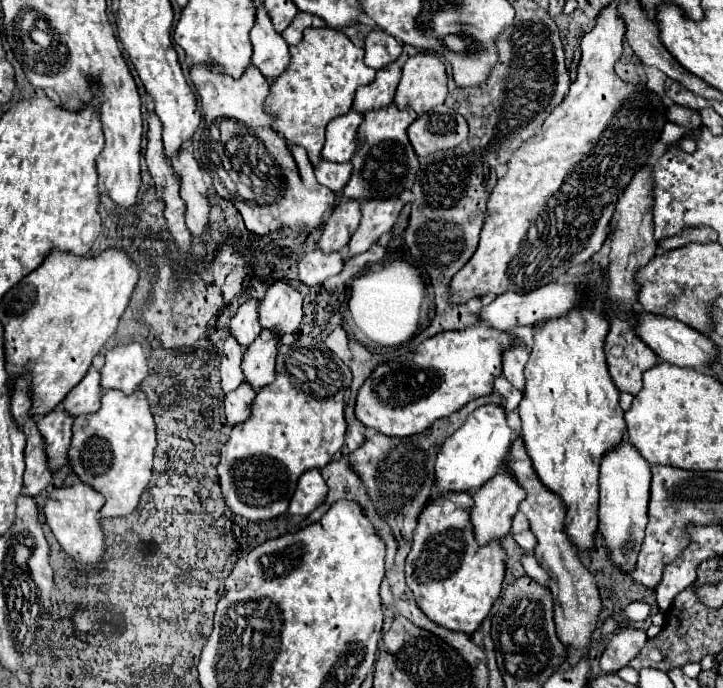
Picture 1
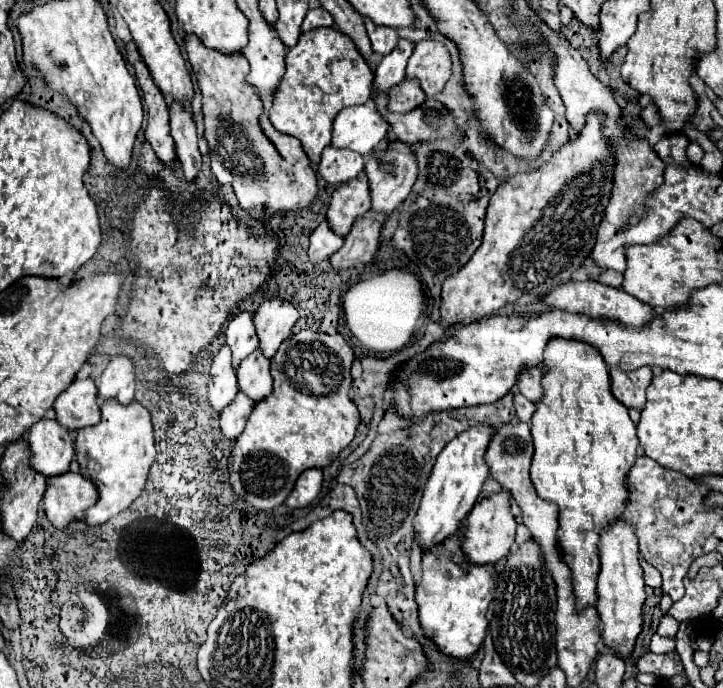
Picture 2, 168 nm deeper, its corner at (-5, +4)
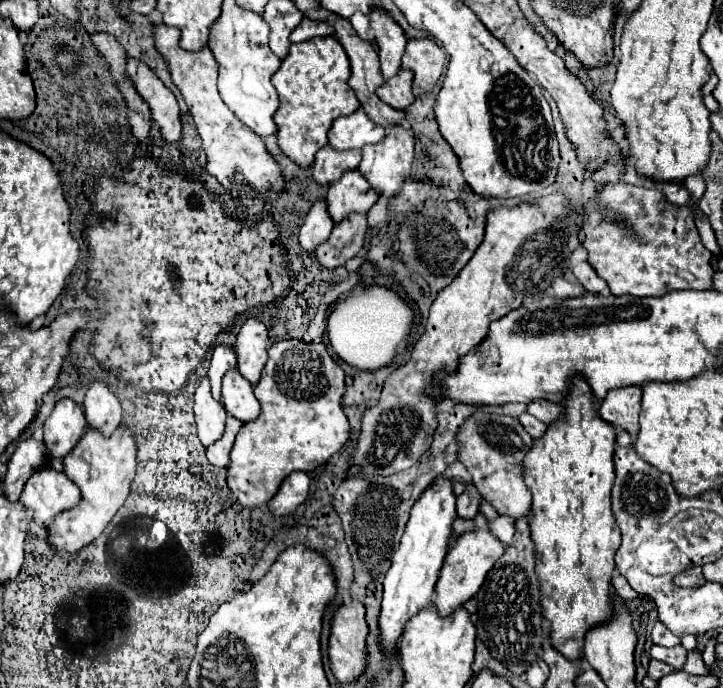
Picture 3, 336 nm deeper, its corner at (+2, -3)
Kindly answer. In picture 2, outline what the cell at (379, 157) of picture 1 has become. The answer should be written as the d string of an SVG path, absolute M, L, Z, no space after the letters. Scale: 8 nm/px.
M403 80L401 84L393 86L389 90L389 112L409 112L415 110L419 104L423 104L425 92L419 86L419 80Z

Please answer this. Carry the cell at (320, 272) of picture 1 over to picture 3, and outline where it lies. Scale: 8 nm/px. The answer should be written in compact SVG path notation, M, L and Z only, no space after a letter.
M324 201L314 203L306 221L304 221L304 225L300 227L298 237L300 237L302 249L316 251L316 247L320 243L324 243L328 239L328 235L332 233L332 227L334 227L334 223L332 223L332 219L326 211L326 203Z

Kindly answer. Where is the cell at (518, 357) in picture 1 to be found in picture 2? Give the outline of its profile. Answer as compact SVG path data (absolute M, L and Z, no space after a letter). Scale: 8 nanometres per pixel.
M525 368L519 376L519 384L517 384L519 392L531 402L539 402L543 398L541 376L543 376L541 368Z

